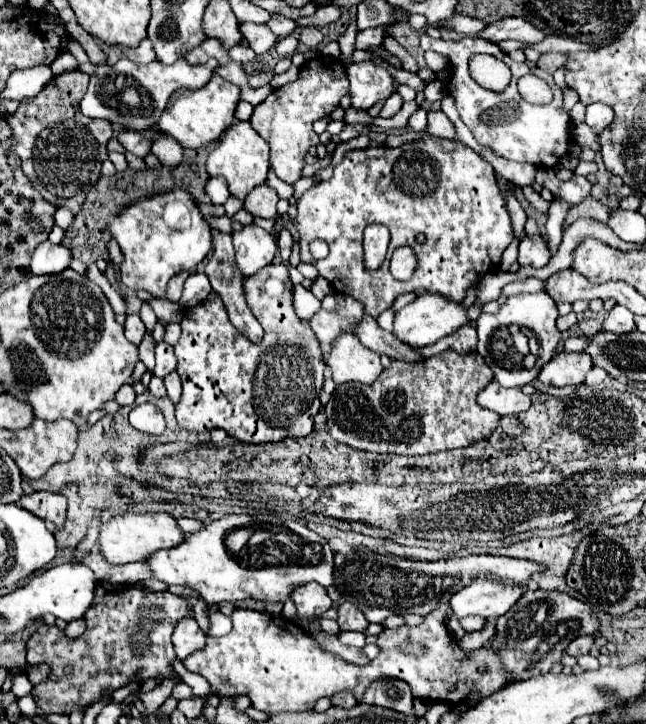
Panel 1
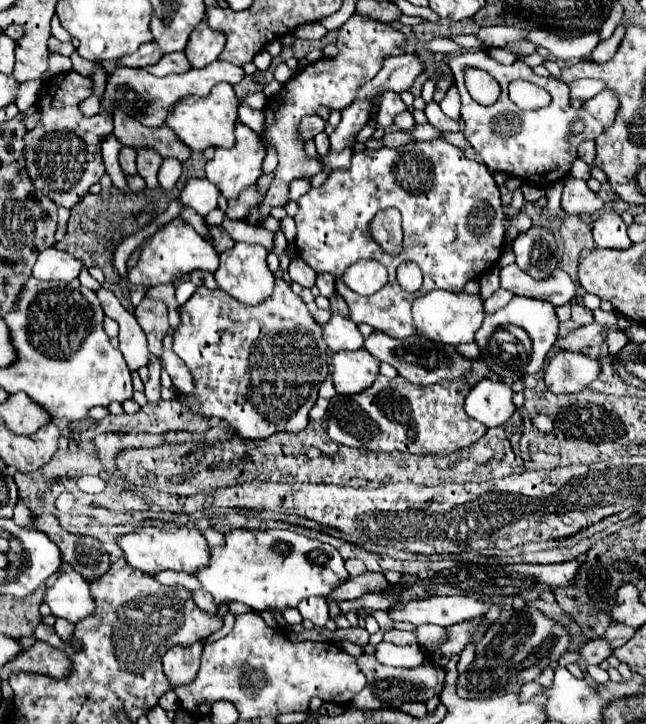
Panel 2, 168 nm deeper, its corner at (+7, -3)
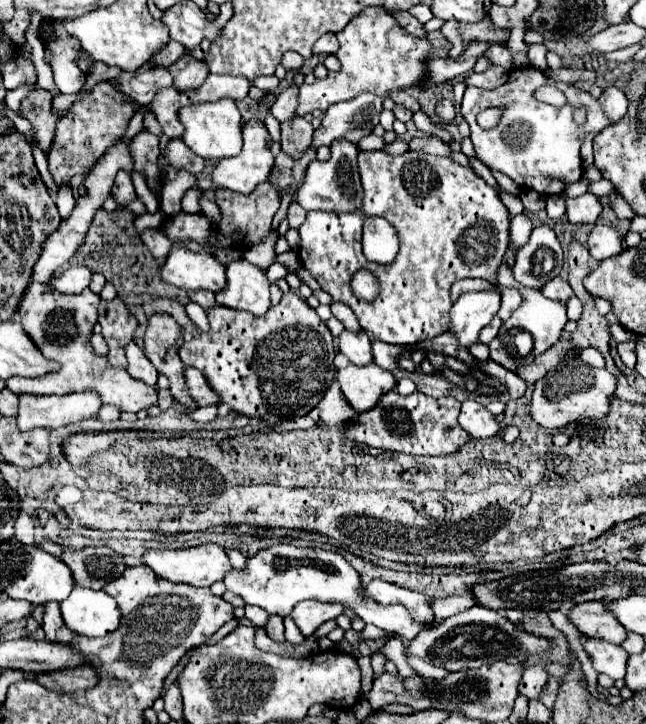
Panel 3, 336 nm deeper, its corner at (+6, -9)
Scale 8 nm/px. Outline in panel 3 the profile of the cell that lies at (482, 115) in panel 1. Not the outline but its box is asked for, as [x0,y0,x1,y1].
[460,67,606,195]

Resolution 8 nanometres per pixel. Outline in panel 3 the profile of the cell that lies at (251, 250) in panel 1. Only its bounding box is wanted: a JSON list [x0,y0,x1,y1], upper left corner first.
[216,259,270,315]

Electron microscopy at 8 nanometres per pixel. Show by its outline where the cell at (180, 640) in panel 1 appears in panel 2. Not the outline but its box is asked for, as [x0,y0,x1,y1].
[163,643,201,689]

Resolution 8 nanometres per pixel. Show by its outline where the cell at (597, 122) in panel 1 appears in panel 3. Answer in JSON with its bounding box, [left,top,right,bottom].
[598,85,628,123]

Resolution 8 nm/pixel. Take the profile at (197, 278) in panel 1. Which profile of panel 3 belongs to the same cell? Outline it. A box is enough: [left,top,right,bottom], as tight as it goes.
[185,301,209,331]

